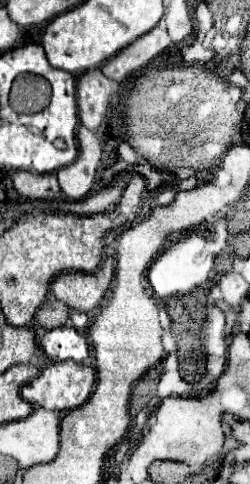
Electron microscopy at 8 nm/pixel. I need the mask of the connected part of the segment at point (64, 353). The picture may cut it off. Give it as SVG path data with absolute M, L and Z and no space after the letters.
M62 325L52 331L46 331L44 337L40 339L40 345L52 361L72 359L76 363L82 363L90 351L86 337L70 325Z

